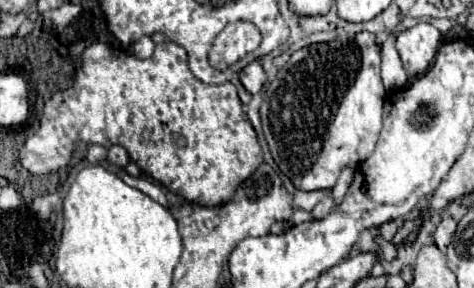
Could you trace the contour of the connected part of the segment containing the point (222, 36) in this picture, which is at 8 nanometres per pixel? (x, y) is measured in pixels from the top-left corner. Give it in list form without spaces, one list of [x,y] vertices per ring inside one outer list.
[[[247,21],[227,25],[215,39],[209,61],[211,65],[233,65],[247,53],[255,51],[261,43],[261,33]]]

